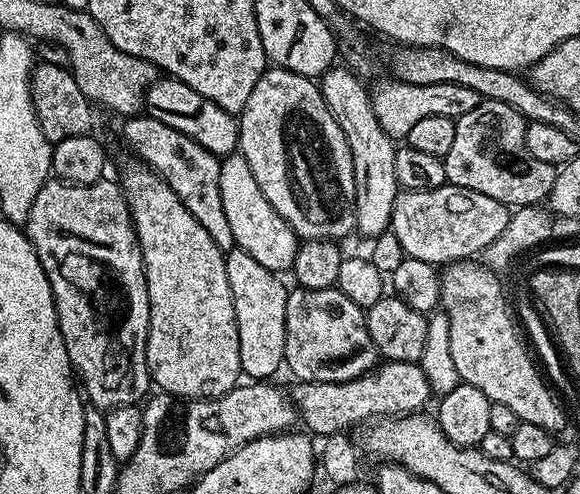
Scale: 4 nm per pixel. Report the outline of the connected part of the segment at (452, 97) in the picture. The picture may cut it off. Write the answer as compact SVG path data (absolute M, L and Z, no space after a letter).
M389 79L380 81L370 89L370 104L377 123L394 139L407 138L408 132L426 115L446 115L450 118L466 115L466 111L474 111L480 105L482 98L478 91L470 91L470 87L461 87L459 83L430 83L415 85Z

